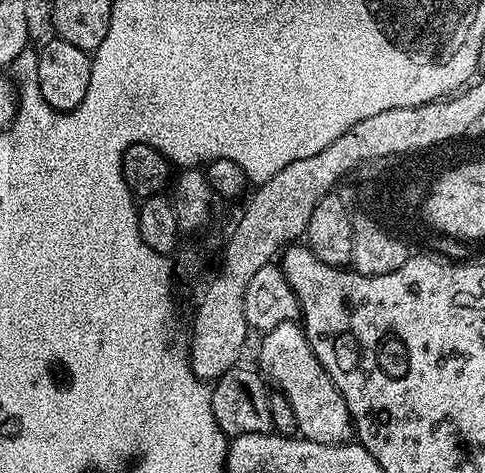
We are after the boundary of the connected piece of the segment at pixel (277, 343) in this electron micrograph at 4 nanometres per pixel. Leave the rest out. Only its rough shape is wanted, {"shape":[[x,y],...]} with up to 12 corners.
{"shape":[[305,331],[261,337],[261,375],[288,398],[301,439],[344,444],[350,411]]}

